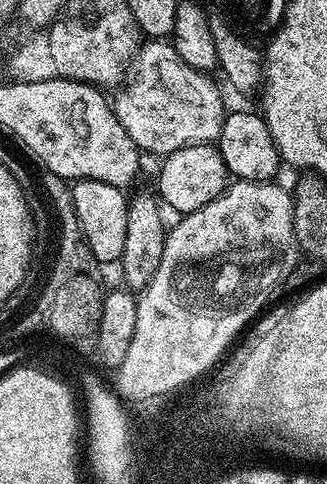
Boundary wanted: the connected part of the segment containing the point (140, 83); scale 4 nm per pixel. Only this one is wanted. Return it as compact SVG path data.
M145 40L138 45L137 55L125 71L120 83L121 91L111 98L113 112L119 124L127 130L127 136L137 146L138 151L149 154L168 156L179 148L190 144L209 144L216 141L221 131L222 120L225 115L223 100L218 88L202 71L191 68L167 40Z

